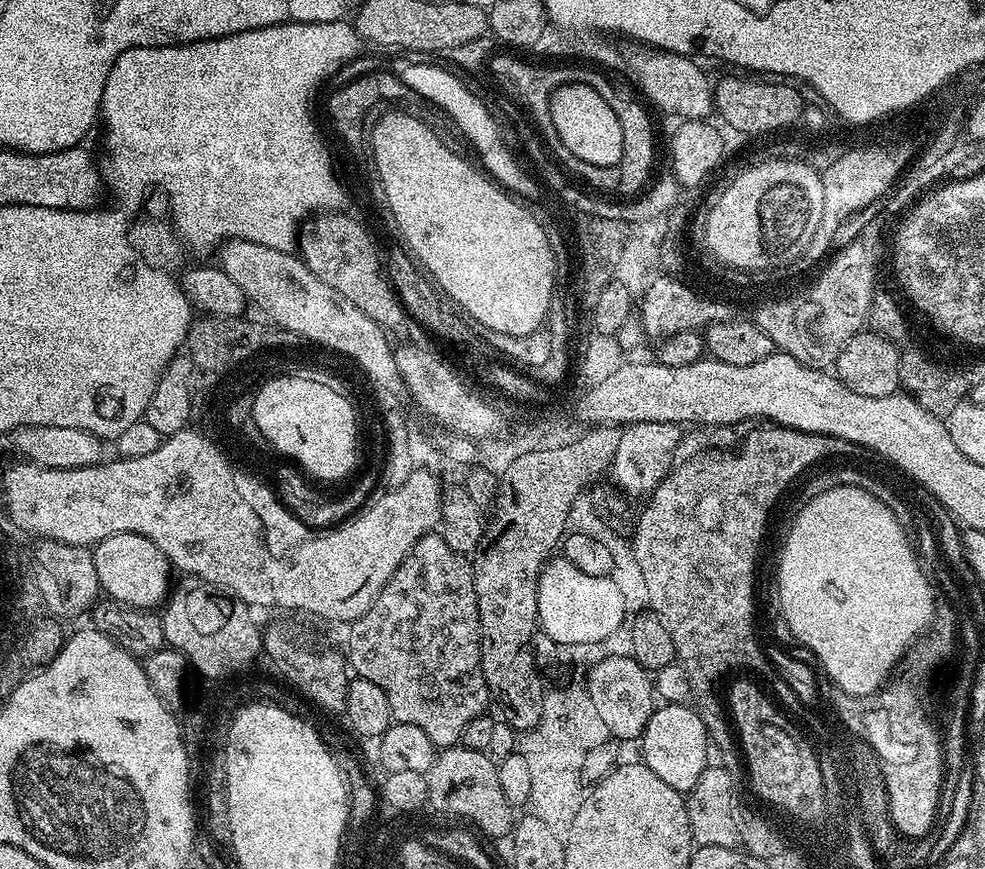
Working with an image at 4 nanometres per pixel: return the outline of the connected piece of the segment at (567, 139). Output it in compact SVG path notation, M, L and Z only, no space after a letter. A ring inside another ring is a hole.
M588 83L555 88L548 98L546 114L553 120L553 128L562 140L562 145L574 157L600 167L613 167L622 158L622 122L618 122L618 114L610 110L608 97L601 89Z

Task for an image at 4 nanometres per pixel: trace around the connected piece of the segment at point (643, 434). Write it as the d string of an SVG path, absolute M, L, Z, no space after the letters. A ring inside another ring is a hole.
M644 422L625 425L619 436L610 469L610 477L612 476L613 482L619 488L617 491L630 500L649 499L675 465L682 432L681 425L674 423Z

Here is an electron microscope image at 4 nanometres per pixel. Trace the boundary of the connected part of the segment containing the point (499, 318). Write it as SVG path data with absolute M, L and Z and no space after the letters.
M387 112L385 116L379 117L373 126L373 158L377 164L378 174L386 185L387 192L392 195L392 209L398 218L398 232L407 251L415 257L419 267L424 272L428 271L436 279L437 286L435 285L435 287L444 296L448 295L461 308L456 307L465 317L471 318L470 316L473 316L482 327L488 328L489 333L530 336L533 332L541 331L547 318L547 307L550 304L548 288L552 288L552 256L548 256L548 244L544 244L544 236L540 236L540 221L519 199L513 198L504 188L493 183L479 167L476 169L474 165L469 164L464 156L458 160L456 160L456 156L448 156L448 152L444 152L444 148L440 148L440 144L436 144L436 136L432 136L434 131L435 129L426 126L424 121L410 118L401 112Z

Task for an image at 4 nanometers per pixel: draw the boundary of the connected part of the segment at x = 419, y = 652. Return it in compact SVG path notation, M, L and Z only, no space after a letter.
M429 534L424 536L415 546L412 552L394 570L394 574L386 582L386 642L374 642L372 638L366 638L366 644L346 644L346 664L359 679L366 682L374 682L374 686L386 693L386 699L390 701L393 721L397 724L406 722L409 726L418 726L430 738L430 742L436 744L437 749L443 750L460 744L462 730L466 730L466 722L473 718L485 715L487 704L490 704L486 678L482 674L480 665L480 619L478 618L478 598L474 594L474 578L472 577L472 566L467 555L455 552L446 544L440 534Z

